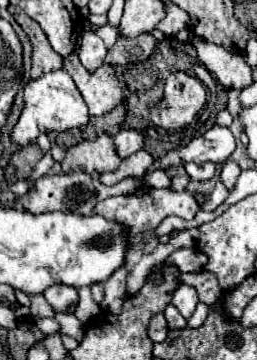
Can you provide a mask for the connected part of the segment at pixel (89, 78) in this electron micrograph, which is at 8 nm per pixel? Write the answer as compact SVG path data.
M72 53L64 57L64 69L72 75L74 83L78 85L92 117L104 115L112 111L116 105L126 103L124 89L120 87L116 73L110 65L102 65L94 73L88 73L84 71L80 59L76 59L76 53Z

